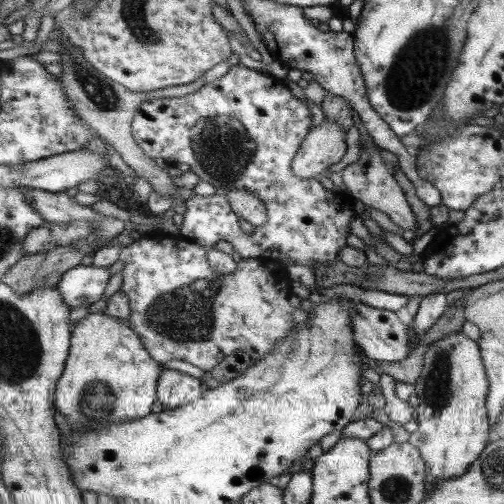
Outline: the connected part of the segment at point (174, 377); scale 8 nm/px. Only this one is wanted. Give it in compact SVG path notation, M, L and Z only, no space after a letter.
M166 369L158 383L159 408L175 409L187 405L200 398L202 393L200 379L196 380L177 370Z

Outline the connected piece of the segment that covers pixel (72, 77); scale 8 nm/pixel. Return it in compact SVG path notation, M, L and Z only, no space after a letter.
M57 24L51 37L62 44L59 55L62 57L61 65L64 67L64 73L61 77L66 92L70 94L70 100L74 100L74 104L78 106L78 112L84 116L84 121L94 128L99 137L105 139L112 144L115 149L123 157L124 161L134 170L137 177L146 180L152 184L152 190L158 192L164 198L170 198L174 205L184 204L191 197L195 196L193 189L185 189L182 187L174 187L173 178L168 174L166 169L159 168L154 160L151 160L137 145L134 138L134 113L136 109L144 102L157 98L173 98L182 97L193 93L204 86L203 76L198 80L190 82L190 84L180 84L180 86L167 86L158 90L150 90L150 92L134 92L124 84L112 80L112 77L106 76L86 58L85 51L70 37L66 36L61 24Z

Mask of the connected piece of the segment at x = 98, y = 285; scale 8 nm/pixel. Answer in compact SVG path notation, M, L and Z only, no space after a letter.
M80 266L70 270L61 283L57 286L62 290L62 296L66 298L66 304L72 309L82 306L92 306L100 302L110 286L112 272L107 268L96 266Z

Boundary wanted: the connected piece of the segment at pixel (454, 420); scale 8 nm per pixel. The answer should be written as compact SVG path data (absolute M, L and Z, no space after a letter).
M462 330L430 343L426 349L424 369L414 385L416 396L420 400L415 409L418 428L410 435L409 443L421 449L421 456L425 457L426 464L429 464L430 474L439 482L466 474L488 446L488 433L492 427L486 407L488 377L478 343L464 335Z

